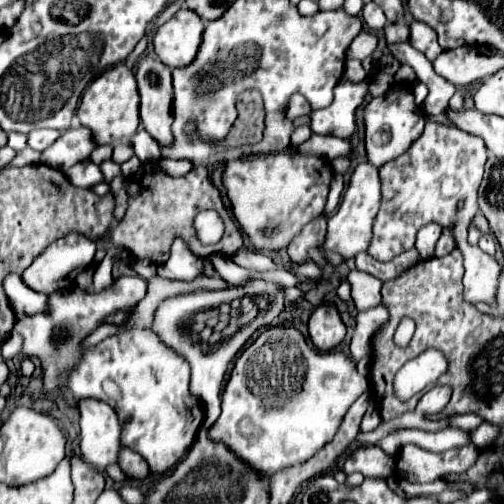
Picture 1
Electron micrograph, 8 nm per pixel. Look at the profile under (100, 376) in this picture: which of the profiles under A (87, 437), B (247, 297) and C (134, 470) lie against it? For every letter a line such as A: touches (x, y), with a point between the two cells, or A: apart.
A: touches (113, 411)
B: touches (177, 355)
C: touches (139, 455)

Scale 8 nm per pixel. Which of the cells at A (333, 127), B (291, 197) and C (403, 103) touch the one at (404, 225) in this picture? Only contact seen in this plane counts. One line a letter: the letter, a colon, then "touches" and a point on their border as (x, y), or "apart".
A: apart
B: apart
C: touches (409, 146)

